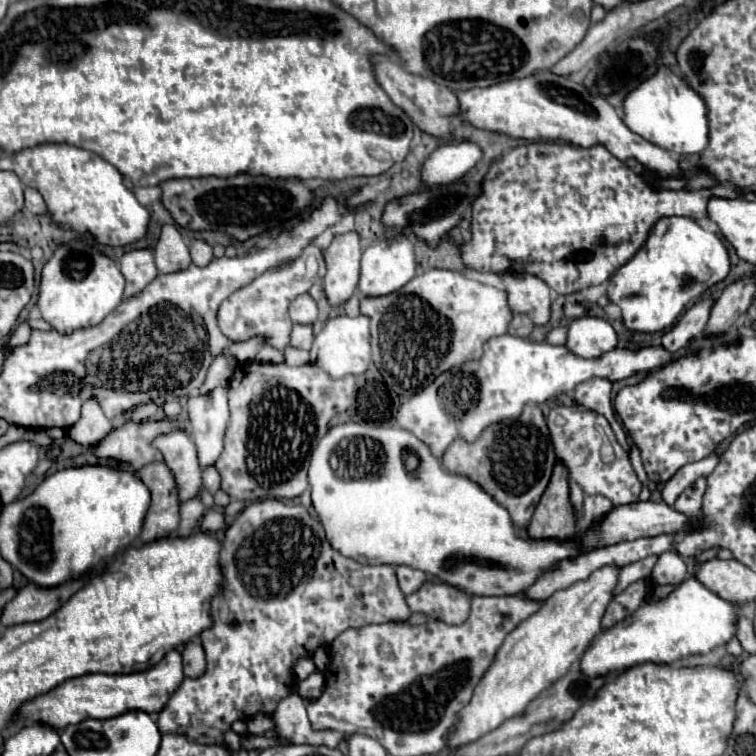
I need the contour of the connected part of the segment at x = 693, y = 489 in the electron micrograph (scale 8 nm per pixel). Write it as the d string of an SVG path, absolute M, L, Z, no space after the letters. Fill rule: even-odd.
M697 478L675 502L675 508L683 514L697 514L703 504L703 494L705 494L705 478Z

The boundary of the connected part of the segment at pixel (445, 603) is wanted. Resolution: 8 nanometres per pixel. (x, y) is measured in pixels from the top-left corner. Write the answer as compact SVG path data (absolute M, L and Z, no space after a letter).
M425 582L417 592L407 596L407 604L413 612L427 614L429 618L461 624L469 616L471 598L467 592L445 582Z

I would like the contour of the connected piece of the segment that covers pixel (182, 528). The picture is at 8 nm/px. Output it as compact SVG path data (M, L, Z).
M191 498L191 500L187 500L187 502L181 504L179 514L181 514L181 520L179 520L177 535L183 537L189 536L195 530L195 526L199 524L199 520L203 518L205 506L201 504L199 498Z

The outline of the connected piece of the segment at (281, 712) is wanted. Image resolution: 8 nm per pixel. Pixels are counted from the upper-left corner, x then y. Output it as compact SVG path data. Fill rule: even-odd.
M295 692L279 702L277 710L273 712L273 720L275 720L275 730L287 740L291 740L291 744L337 748L345 740L345 734L333 730L315 732L305 712L305 700Z

